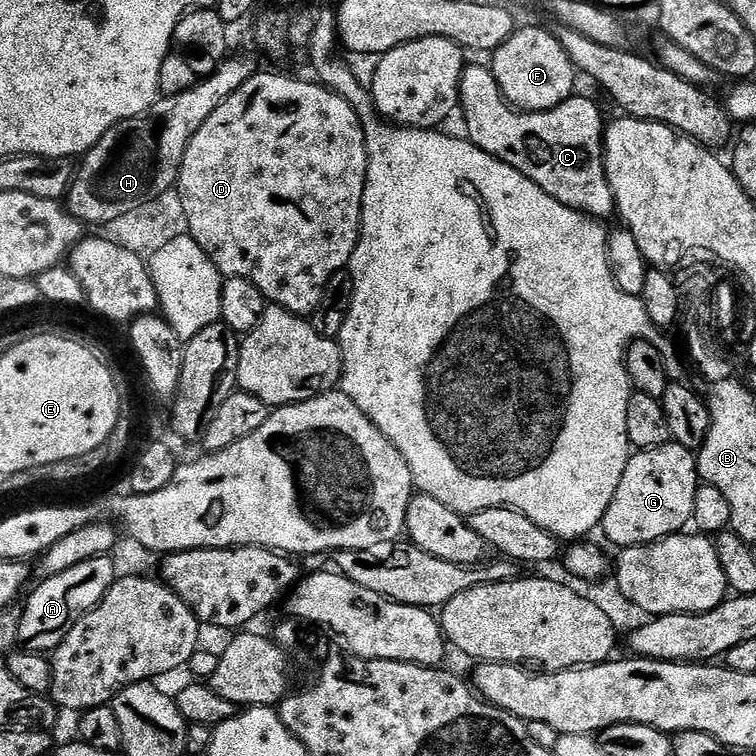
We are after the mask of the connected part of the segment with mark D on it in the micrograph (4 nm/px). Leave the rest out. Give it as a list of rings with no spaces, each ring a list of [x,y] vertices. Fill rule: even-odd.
[[[257,71],[256,75],[251,76],[238,91],[230,94],[230,98],[226,98],[226,102],[222,102],[222,106],[218,106],[218,110],[214,110],[210,118],[206,118],[198,134],[194,134],[182,158],[178,181],[182,205],[189,222],[188,235],[194,238],[194,242],[198,242],[198,246],[202,246],[202,250],[206,250],[206,254],[212,259],[220,275],[225,278],[249,280],[254,286],[258,286],[258,290],[264,295],[269,305],[284,308],[288,312],[294,312],[303,317],[319,309],[324,302],[324,293],[339,277],[336,275],[343,268],[345,271],[352,263],[356,243],[360,240],[362,194],[368,173],[364,125],[361,124],[358,114],[354,114],[350,102],[343,100],[337,92],[325,88],[319,82],[309,80],[295,80],[292,76],[279,76],[276,72]]]

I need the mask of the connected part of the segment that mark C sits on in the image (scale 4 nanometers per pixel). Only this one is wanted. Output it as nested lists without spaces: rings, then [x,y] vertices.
[[[480,64],[465,67],[464,77],[460,80],[460,103],[459,107],[464,108],[464,124],[468,127],[466,132],[467,139],[476,144],[482,150],[486,150],[486,154],[490,154],[494,158],[498,158],[502,162],[506,162],[510,166],[514,166],[514,170],[518,170],[522,174],[526,174],[526,178],[530,178],[530,182],[534,182],[538,186],[542,186],[542,190],[546,190],[546,194],[550,194],[550,198],[554,198],[558,202],[562,202],[562,206],[570,206],[576,212],[583,212],[585,216],[593,218],[605,218],[604,216],[613,215],[616,212],[616,199],[612,193],[612,187],[608,181],[607,174],[604,173],[604,130],[606,127],[606,119],[600,113],[600,108],[588,96],[580,96],[581,94],[573,94],[568,100],[564,100],[556,108],[551,108],[545,112],[522,112],[514,110],[512,105],[508,103],[508,99],[502,94],[502,90],[498,86],[498,82],[494,78],[491,67]]]

